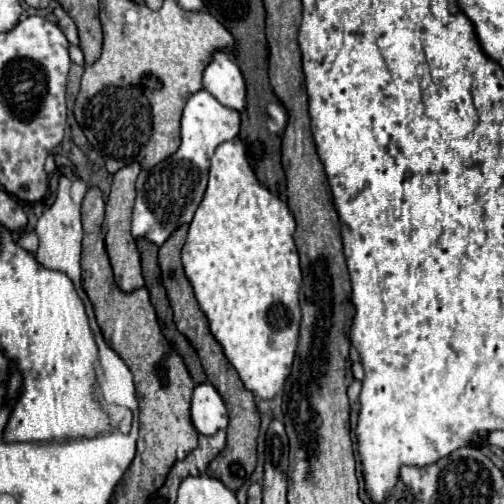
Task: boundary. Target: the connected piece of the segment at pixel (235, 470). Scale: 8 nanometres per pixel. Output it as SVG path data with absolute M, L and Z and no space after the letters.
M181 226L173 232L173 236L159 248L159 266L161 266L161 280L163 286L167 290L167 298L169 304L173 308L173 320L177 330L191 342L191 346L197 350L197 356L203 364L203 370L207 374L207 382L213 384L217 388L217 392L223 396L223 402L227 404L229 410L229 426L227 426L227 446L225 450L209 464L207 474L215 476L217 480L223 480L223 484L227 484L227 488L231 488L233 492L237 492L245 480L253 474L255 470L255 462L257 462L257 450L255 450L255 442L257 442L257 434L259 434L259 412L255 408L255 398L253 394L241 384L235 368L229 364L229 360L225 358L219 342L213 338L213 334L209 332L209 324L205 314L201 312L191 284L183 272L183 264L181 264L181 248L185 244L185 236L187 236L187 226Z

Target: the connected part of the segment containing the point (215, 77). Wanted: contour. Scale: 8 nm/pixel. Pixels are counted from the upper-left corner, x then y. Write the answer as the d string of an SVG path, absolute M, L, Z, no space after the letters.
M217 52L213 56L213 62L203 72L203 88L223 106L237 112L245 110L245 82L229 54Z

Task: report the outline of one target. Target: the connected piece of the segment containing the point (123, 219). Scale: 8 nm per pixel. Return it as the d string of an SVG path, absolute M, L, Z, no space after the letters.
M133 162L125 168L121 168L117 174L113 174L113 184L111 184L111 194L107 200L107 212L105 212L105 248L111 260L111 268L115 274L115 282L119 290L123 292L133 292L137 288L143 288L143 276L141 276L141 262L139 262L139 252L135 246L135 240L131 236L131 210L135 202L135 180L139 174L139 164Z

